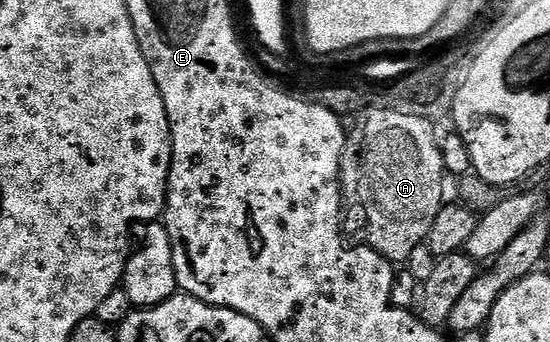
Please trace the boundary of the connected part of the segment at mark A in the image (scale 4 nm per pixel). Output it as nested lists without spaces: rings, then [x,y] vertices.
[[[378,105],[374,111],[368,109],[362,110],[356,116],[357,124],[351,127],[345,141],[345,151],[341,154],[341,190],[343,192],[343,203],[346,208],[349,207],[355,214],[361,215],[361,219],[365,222],[365,239],[364,246],[371,248],[372,251],[378,251],[382,257],[388,259],[394,265],[401,265],[404,259],[409,259],[417,251],[417,246],[420,248],[425,242],[425,238],[429,235],[431,229],[431,221],[435,221],[435,213],[439,213],[442,207],[441,202],[441,180],[446,178],[447,172],[443,165],[443,157],[441,156],[441,148],[439,146],[438,136],[433,136],[430,120],[420,119],[419,117],[411,117],[407,113],[395,113],[390,111],[384,105]]]

